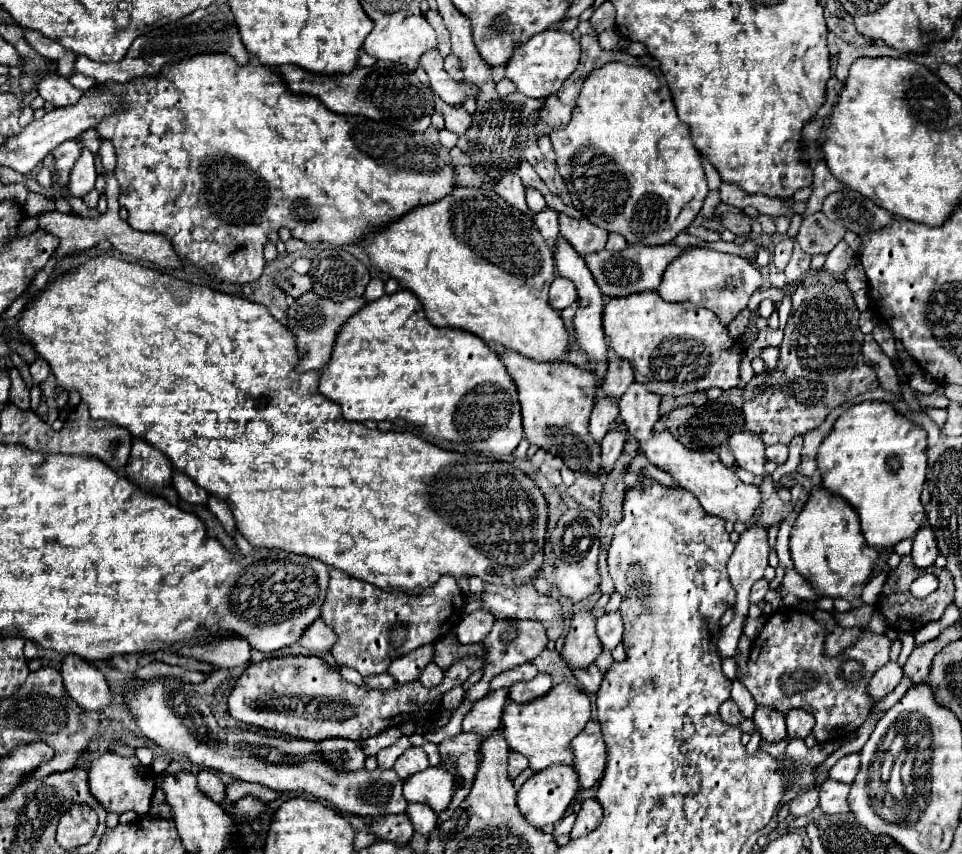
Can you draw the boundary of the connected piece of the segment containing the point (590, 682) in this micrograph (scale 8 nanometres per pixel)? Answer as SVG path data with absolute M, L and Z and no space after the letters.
M592 664L584 670L574 670L574 676L576 680L582 684L582 688L588 692L588 694L598 694L598 688L600 688L600 682L602 682L602 674L600 670Z

